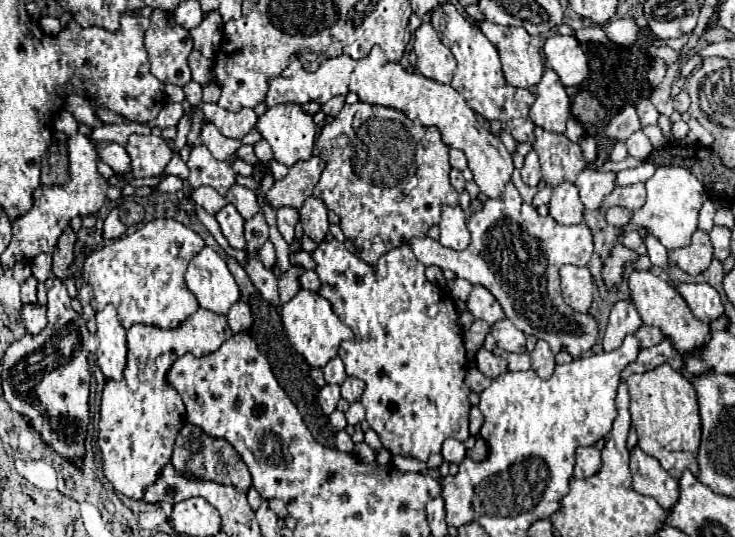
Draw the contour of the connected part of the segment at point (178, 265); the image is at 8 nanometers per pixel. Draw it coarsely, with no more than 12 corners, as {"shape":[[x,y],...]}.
{"shape":[[157,218],[91,252],[93,310],[179,328],[203,238]]}

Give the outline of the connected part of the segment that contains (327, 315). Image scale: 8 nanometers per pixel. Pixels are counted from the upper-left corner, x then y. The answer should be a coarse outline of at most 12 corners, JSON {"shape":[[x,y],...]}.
{"shape":[[299,290],[281,306],[283,330],[315,368],[353,338],[323,296]]}

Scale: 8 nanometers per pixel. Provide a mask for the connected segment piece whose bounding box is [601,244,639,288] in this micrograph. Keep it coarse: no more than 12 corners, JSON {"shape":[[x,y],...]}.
{"shape":[[617,244],[603,260],[603,282],[615,288],[623,282],[627,262],[639,254]]}

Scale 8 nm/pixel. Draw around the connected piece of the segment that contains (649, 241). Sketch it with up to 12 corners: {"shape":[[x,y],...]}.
{"shape":[[651,234],[645,238],[653,266],[669,268],[667,250]]}

